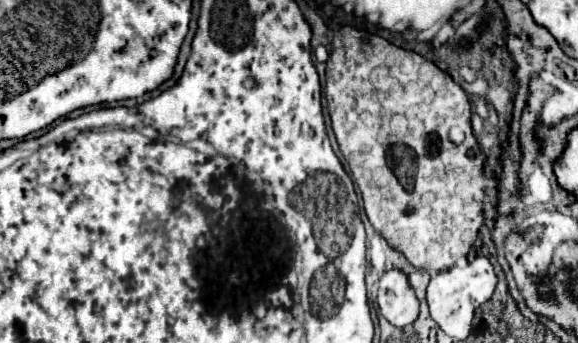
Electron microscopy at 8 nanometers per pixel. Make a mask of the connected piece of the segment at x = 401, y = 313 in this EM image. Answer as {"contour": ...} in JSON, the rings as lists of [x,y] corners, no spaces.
{"contour":[[[386,271],[378,281],[380,313],[394,325],[406,327],[418,317],[418,299],[402,271]]]}

